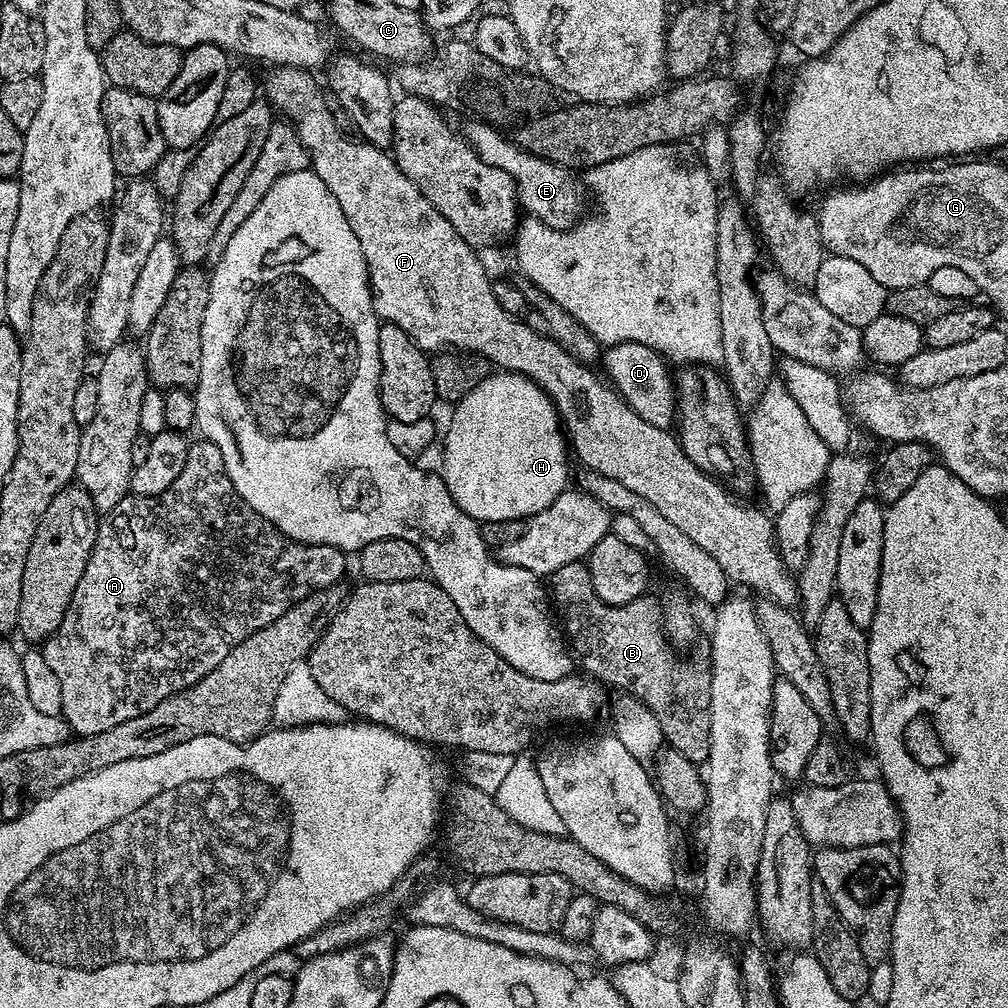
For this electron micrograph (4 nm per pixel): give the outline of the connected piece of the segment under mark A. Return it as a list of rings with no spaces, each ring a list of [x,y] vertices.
[[[193,439],[189,443],[182,472],[178,474],[178,478],[174,478],[171,486],[162,490],[162,494],[129,494],[99,521],[94,550],[86,562],[82,578],[78,578],[78,586],[74,590],[74,598],[70,598],[70,606],[66,610],[62,626],[58,626],[58,630],[42,644],[46,663],[50,665],[50,670],[54,670],[58,682],[62,682],[60,716],[76,736],[89,736],[102,734],[102,730],[110,730],[110,726],[122,726],[122,722],[130,722],[130,718],[138,718],[138,714],[154,710],[154,706],[170,698],[170,694],[189,688],[191,684],[210,674],[210,670],[214,670],[214,666],[218,666],[218,662],[222,662],[222,658],[226,658],[226,654],[230,654],[234,646],[238,646],[262,626],[274,622],[292,604],[314,592],[339,585],[339,580],[344,576],[344,560],[346,553],[340,548],[325,544],[303,544],[279,532],[271,522],[262,518],[262,514],[258,514],[241,498],[238,490],[234,490],[234,482],[230,482],[230,474],[226,474],[226,466],[222,462],[222,450],[218,450],[218,446],[214,446],[214,442],[209,440]]]

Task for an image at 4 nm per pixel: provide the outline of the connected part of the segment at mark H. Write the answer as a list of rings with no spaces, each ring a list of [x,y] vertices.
[[[496,370],[493,373],[493,376],[488,376],[485,380],[477,379],[475,386],[461,400],[455,401],[453,408],[456,409],[452,412],[448,433],[445,436],[443,433],[442,436],[442,444],[444,440],[444,469],[442,469],[444,485],[450,490],[454,502],[458,502],[458,506],[462,506],[462,510],[466,510],[466,514],[470,514],[472,520],[483,522],[485,525],[487,525],[486,523],[500,524],[503,520],[521,519],[520,521],[523,521],[525,518],[531,518],[534,514],[546,510],[546,506],[550,506],[550,502],[554,502],[554,498],[558,498],[558,494],[566,491],[567,484],[564,483],[568,480],[568,456],[570,460],[570,448],[566,443],[565,433],[562,431],[560,414],[552,405],[552,399],[529,376],[523,376],[520,372]]]

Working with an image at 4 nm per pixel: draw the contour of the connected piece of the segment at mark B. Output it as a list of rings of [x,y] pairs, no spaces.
[[[575,560],[552,573],[550,600],[562,621],[562,628],[570,641],[571,651],[578,657],[579,667],[581,664],[585,668],[581,669],[601,685],[613,684],[614,687],[621,688],[618,689],[621,693],[633,696],[646,705],[664,728],[667,747],[678,750],[690,763],[697,766],[703,765],[710,754],[710,722],[712,721],[710,664],[707,659],[684,660],[681,664],[676,661],[675,654],[668,649],[669,641],[662,627],[662,608],[656,605],[652,594],[642,595],[634,602],[623,604],[620,608],[610,606],[602,598],[598,598],[598,594],[594,592],[587,563]]]

